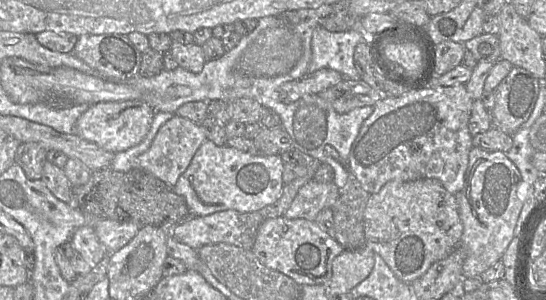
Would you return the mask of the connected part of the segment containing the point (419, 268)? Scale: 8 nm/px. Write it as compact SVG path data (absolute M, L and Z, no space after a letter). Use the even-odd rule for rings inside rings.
M436 179L391 180L377 193L370 194L364 210L364 232L365 246L379 254L399 280L411 284L423 276L435 262L446 258L459 246L463 224L457 197Z

